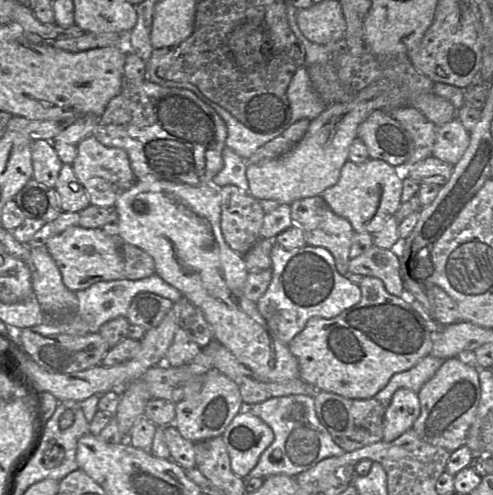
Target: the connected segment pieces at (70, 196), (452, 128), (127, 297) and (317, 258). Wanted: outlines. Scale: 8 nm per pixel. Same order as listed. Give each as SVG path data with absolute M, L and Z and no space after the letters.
M63 164L59 172L55 190L63 212L80 212L90 205L89 195L71 164Z
M455 117L446 124L436 127L435 135L432 156L454 166L469 145L469 132Z
M156 273L140 280L130 280L123 277L119 280L97 282L86 289L77 291L79 306L75 313L88 322L89 333L99 332L100 327L109 320L120 316L125 317L132 299L142 292L157 294L171 300L173 303L182 297L178 289L165 282Z
M274 243L270 257L272 279L256 306L269 329L286 345L310 318L335 317L361 299L360 284L352 283L341 275L332 254L323 247L305 245L287 250Z

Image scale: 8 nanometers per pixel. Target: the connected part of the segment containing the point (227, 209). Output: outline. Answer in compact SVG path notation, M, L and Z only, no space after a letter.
M234 185L218 188L220 226L227 245L238 254L246 254L259 240L264 211L259 200Z

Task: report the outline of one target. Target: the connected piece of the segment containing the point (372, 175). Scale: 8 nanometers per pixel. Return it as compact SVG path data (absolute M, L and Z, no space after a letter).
M369 159L364 163L354 163L347 160L338 182L320 195L332 211L351 224L356 233L373 234L400 207L402 188L403 174L385 161Z

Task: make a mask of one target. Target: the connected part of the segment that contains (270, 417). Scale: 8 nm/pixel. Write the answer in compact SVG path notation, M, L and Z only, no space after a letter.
M288 395L273 397L263 402L245 405L248 411L268 425L274 440L263 451L255 467L243 479L266 479L271 475L284 474L295 477L325 458L340 456L345 451L331 438L329 432L316 416L313 395Z

